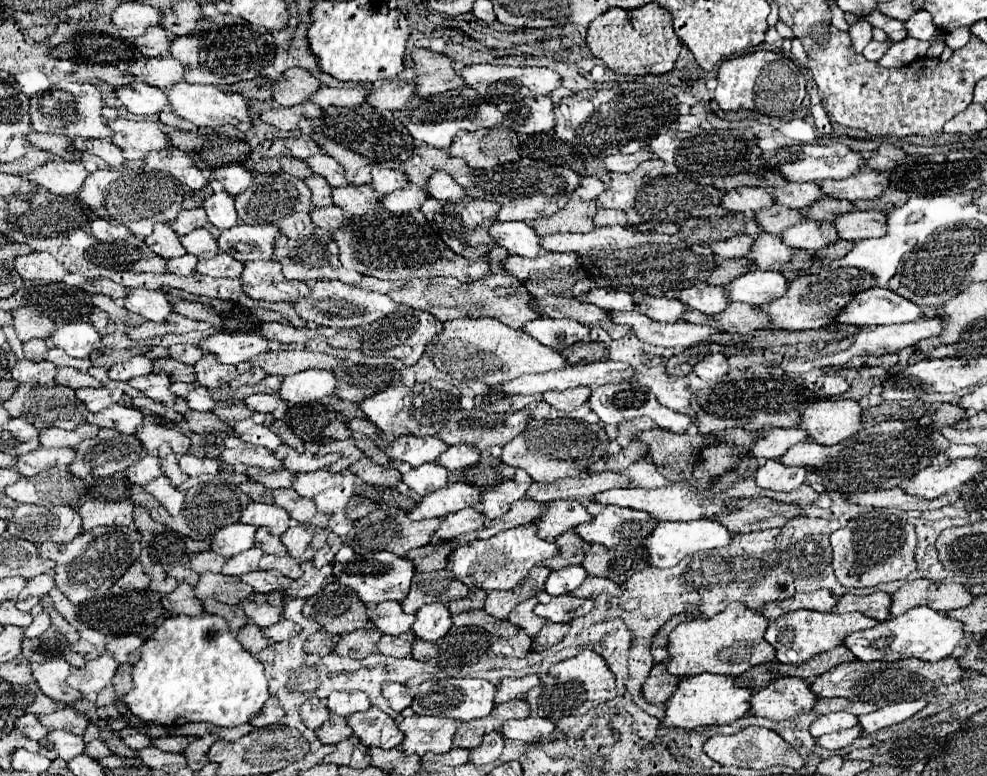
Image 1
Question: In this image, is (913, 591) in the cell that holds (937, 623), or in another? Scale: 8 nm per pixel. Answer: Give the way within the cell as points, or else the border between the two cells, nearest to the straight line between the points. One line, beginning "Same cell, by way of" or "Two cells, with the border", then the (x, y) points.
Two cells, with the border (891, 617), (905, 614), (908, 610), (918, 606), (927, 606), (947, 614)

